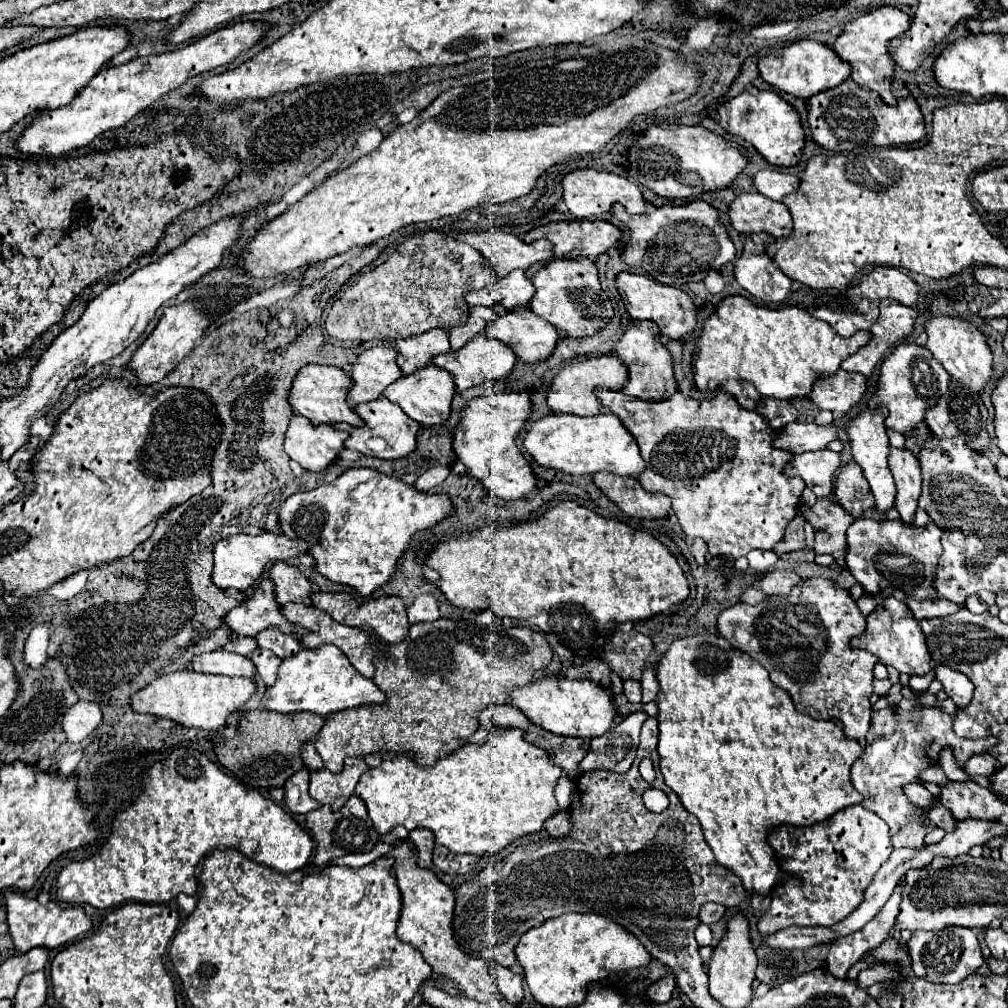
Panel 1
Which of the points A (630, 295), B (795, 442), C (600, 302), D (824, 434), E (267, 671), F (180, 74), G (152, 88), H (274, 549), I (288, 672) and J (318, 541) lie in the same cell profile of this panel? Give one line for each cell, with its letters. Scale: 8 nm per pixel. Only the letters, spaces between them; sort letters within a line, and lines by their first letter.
A
B D
C
E
F G
H
I
J

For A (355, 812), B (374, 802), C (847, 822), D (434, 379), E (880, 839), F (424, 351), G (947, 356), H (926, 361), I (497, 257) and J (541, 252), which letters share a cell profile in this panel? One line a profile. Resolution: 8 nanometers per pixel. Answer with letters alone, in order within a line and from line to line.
A
B
C E
D
F
G
H
I J

